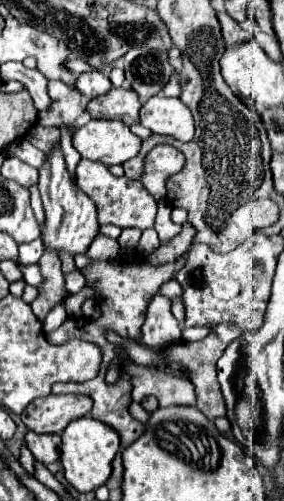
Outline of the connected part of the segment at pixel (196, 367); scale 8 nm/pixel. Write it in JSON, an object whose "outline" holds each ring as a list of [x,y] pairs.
{"outline":[[[218,324],[214,326],[214,330],[204,338],[204,340],[198,340],[198,342],[184,342],[184,344],[174,344],[174,346],[168,346],[164,350],[144,346],[137,343],[139,346],[146,348],[152,352],[162,354],[166,360],[178,360],[182,364],[186,364],[186,368],[192,372],[192,384],[196,386],[196,396],[198,396],[198,402],[196,402],[196,408],[200,412],[204,412],[210,420],[214,418],[220,418],[220,416],[226,416],[226,404],[224,404],[224,396],[220,392],[220,386],[218,386],[218,378],[216,378],[216,362],[218,358],[224,354],[224,350],[228,348],[228,344],[236,338],[240,338],[244,334],[242,328],[238,328],[236,324]]]}

